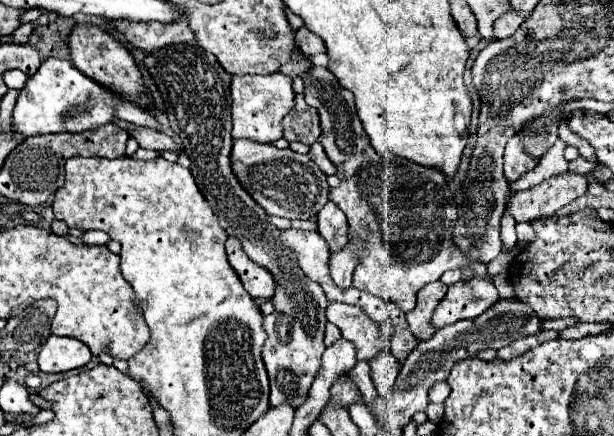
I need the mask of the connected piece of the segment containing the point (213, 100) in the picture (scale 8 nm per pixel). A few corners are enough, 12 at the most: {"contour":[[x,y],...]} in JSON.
{"contour":[[200,46],[144,58],[194,180],[276,278],[270,406],[320,372],[326,296],[230,168],[230,74]]}

